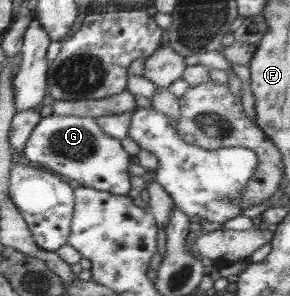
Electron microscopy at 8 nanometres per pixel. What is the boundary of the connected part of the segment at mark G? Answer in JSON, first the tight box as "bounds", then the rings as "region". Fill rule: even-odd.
{"bounds":[24,114,132,196],"region":[[[52,114],[50,117],[42,119],[42,122],[36,127],[34,134],[28,141],[24,155],[33,163],[39,163],[41,167],[62,175],[74,184],[127,196],[130,189],[132,189],[132,179],[130,179],[130,172],[128,171],[131,156],[124,149],[122,141],[113,136],[108,136],[105,129],[100,127],[96,118]]]}

